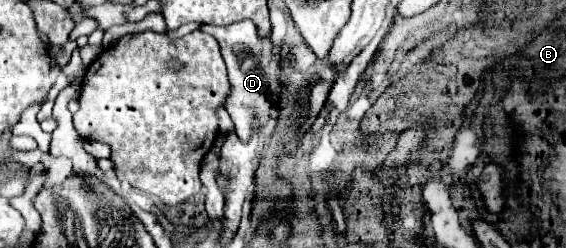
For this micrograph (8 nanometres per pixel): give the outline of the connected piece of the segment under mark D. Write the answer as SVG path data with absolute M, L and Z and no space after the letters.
M241 20L239 24L229 24L229 26L201 26L199 30L215 36L221 46L221 54L225 58L227 72L229 72L229 84L231 84L231 92L225 98L223 106L235 124L237 136L243 142L247 142L253 120L267 124L269 110L271 110L271 98L279 88L279 84L273 80L273 68L269 66L271 40L257 38L257 28L249 20Z

